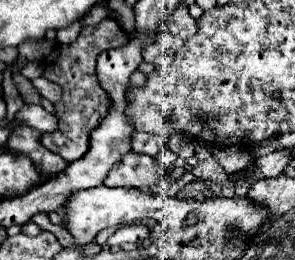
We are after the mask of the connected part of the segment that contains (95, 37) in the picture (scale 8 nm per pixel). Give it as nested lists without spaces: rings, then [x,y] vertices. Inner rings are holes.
[[[105,18],[100,23],[82,28],[80,36],[68,46],[56,46],[44,60],[44,78],[56,82],[62,88],[62,100],[54,104],[58,116],[56,132],[40,136],[40,142],[54,154],[62,156],[66,162],[80,160],[88,152],[90,132],[104,120],[108,110],[108,94],[96,76],[96,58],[100,52],[128,44],[126,32],[118,26],[114,18]]]

